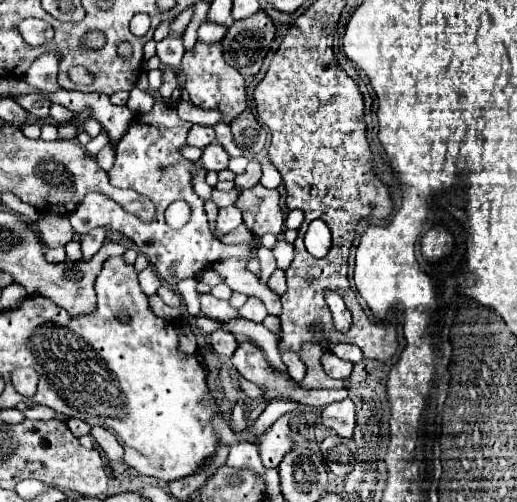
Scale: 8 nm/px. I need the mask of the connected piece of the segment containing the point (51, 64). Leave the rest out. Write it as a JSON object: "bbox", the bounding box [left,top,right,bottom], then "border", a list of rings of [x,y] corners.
{"bbox":[25,51,59,93],"border":[[[45,51],[27,71],[25,75],[25,81],[31,85],[31,87],[37,87],[41,91],[47,91],[47,93],[55,93],[59,91],[59,85],[57,85],[57,73],[59,73],[59,53],[57,51]]]}

